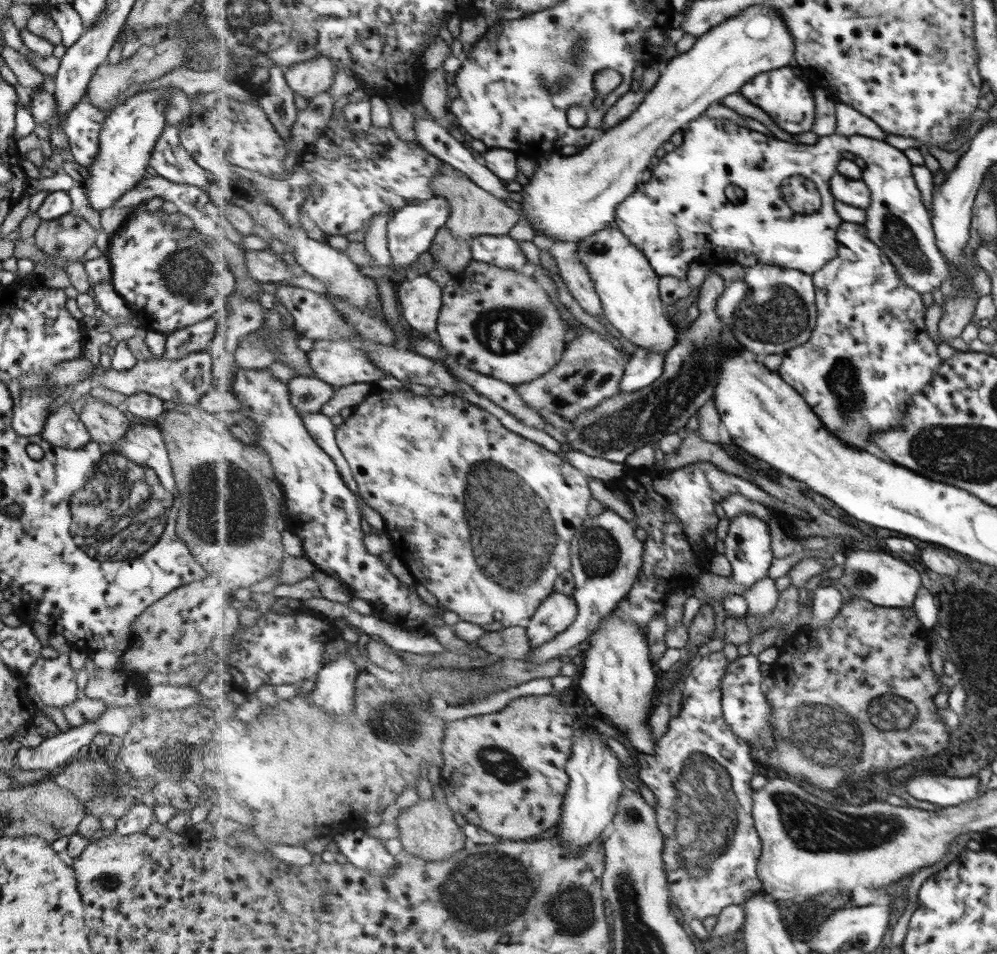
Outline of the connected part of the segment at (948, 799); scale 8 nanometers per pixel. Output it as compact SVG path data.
M930 774L909 778L905 782L905 791L915 800L925 800L939 808L957 806L981 794L977 777L944 777Z

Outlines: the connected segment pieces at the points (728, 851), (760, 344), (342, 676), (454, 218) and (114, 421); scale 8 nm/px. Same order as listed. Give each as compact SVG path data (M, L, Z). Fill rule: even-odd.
M722 651L705 652L703 656L694 664L693 670L686 676L683 687L683 712L675 720L670 720L668 731L657 742L657 756L632 751L633 761L637 761L640 766L638 772L640 780L655 794L657 824L660 825L664 836L664 861L666 862L669 876L668 887L672 892L672 903L683 913L685 921L697 918L703 920L707 916L718 917L724 908L729 905L743 904L750 896L756 895L764 890L764 883L760 879L758 864L763 851L763 840L756 829L756 820L753 817L754 790L751 786L753 776L755 776L755 761L753 762L754 750L745 740L741 740L724 716L724 678L728 671L730 660Z
M755 265L755 267L746 268L744 278L729 282L727 290L720 296L717 312L721 317L721 324L725 328L731 328L731 332L735 334L735 340L744 349L752 351L757 357L767 356L767 354L785 355L792 348L807 343L817 327L816 283L813 275L796 269L776 265Z
M341 653L333 661L327 661L309 698L313 704L325 708L331 714L349 714L355 708L356 679L359 674L351 654Z
M442 160L439 176L432 180L434 196L447 198L449 202L449 221L447 227L451 229L451 235L455 239L471 242L479 236L507 236L511 228L519 222L520 212L509 208L501 199L493 196L487 190L481 189L464 172L457 170L451 164Z
M84 395L83 398L84 404L80 408L78 417L87 429L91 442L109 444L125 436L129 421L127 421L119 406L113 406L108 402L100 401L87 395Z

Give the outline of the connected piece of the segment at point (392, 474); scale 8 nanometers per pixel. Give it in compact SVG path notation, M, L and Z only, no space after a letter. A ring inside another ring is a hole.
M374 386L357 406L351 408L349 417L335 426L335 440L349 461L353 477L359 484L360 496L385 519L385 532L390 535L396 556L408 565L416 580L436 597L439 608L453 611L460 620L478 624L486 631L529 626L541 603L555 592L557 578L571 568L571 542L588 517L589 502L594 498L585 474L541 444L507 430L491 412L451 393L443 397L425 396Z

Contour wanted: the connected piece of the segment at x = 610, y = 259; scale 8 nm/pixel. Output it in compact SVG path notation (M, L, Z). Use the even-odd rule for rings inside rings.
M610 222L608 228L583 238L579 246L579 259L587 267L595 283L599 300L605 309L605 318L622 337L636 347L654 353L666 353L679 342L676 326L665 315L660 289L660 277L643 250L630 242L629 238Z

